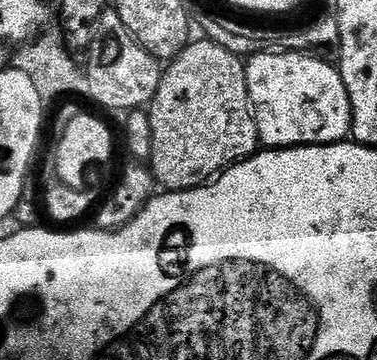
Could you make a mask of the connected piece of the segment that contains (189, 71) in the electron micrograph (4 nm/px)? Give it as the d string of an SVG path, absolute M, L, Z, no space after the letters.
M187 41L169 59L170 67L161 71L148 103L151 124L148 166L159 183L189 183L197 179L194 178L197 174L213 166L221 167L225 154L242 150L258 138L240 58L238 62L231 47L201 41Z

